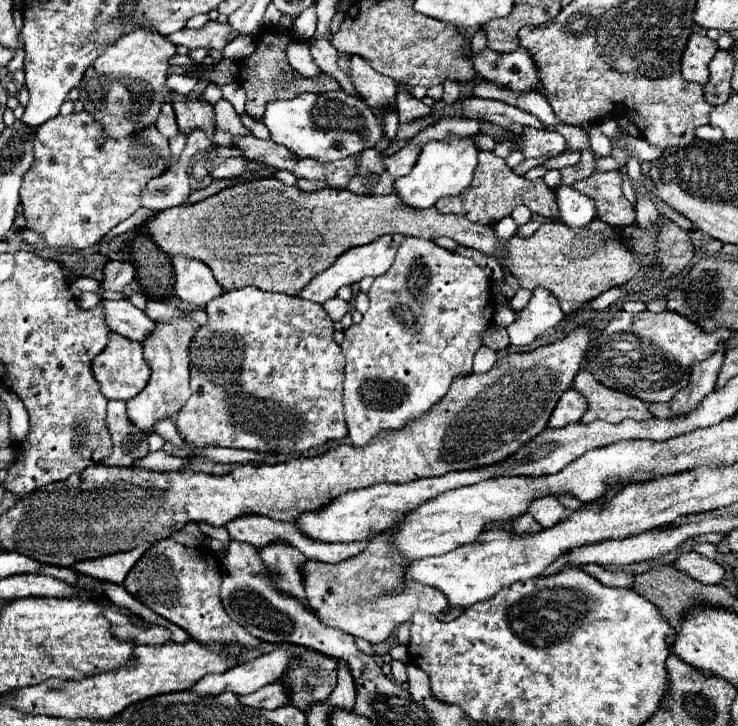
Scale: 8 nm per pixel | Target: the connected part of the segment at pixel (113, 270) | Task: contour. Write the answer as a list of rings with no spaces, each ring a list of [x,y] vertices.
[[[109,262],[105,266],[105,280],[101,282],[103,290],[123,292],[125,286],[135,278],[135,270],[129,262]]]

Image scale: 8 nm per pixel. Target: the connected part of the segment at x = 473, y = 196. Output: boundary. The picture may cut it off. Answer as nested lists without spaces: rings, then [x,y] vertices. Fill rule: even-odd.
[[[479,152],[479,164],[477,164],[471,186],[453,198],[441,198],[441,202],[437,202],[435,208],[439,212],[447,212],[447,214],[461,214],[467,220],[477,222],[477,224],[497,224],[501,218],[509,216],[513,212],[513,208],[519,204],[527,206],[533,214],[559,218],[555,192],[541,178],[531,182],[523,176],[513,174],[511,168],[505,164],[505,160],[495,156],[493,152]]]

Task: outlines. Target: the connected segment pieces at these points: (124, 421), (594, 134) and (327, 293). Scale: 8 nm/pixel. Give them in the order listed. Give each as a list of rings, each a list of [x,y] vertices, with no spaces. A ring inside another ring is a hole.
[[[109,402],[107,426],[109,426],[111,438],[113,438],[113,454],[111,454],[111,458],[107,458],[107,466],[133,466],[135,460],[141,460],[149,454],[147,434],[141,434],[141,430],[137,430],[137,426],[133,426],[133,422],[129,422],[129,418],[125,414],[125,402]]]
[[[599,126],[587,130],[592,150],[600,157],[605,157],[611,154],[612,145],[610,138],[600,132]]]
[[[389,234],[389,236],[381,236],[381,238],[373,240],[371,244],[365,244],[365,246],[359,246],[359,248],[351,248],[349,252],[341,254],[333,266],[329,266],[325,272],[317,274],[309,284],[305,284],[297,296],[303,298],[303,300],[325,304],[329,298],[335,298],[335,294],[337,294],[337,290],[341,286],[345,286],[345,284],[349,284],[349,286],[357,284],[365,276],[373,276],[375,278],[375,276],[385,274],[389,270],[389,266],[393,264],[395,252],[397,252],[397,248],[399,248],[399,244],[401,244],[403,238],[405,236]]]

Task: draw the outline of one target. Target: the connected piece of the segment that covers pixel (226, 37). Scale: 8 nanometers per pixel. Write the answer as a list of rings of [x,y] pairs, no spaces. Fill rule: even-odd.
[[[207,22],[199,30],[183,28],[169,36],[169,40],[173,44],[183,44],[189,50],[195,50],[195,48],[223,50],[235,38],[237,38],[237,34],[233,34],[233,28],[229,24],[219,24],[219,22]]]

